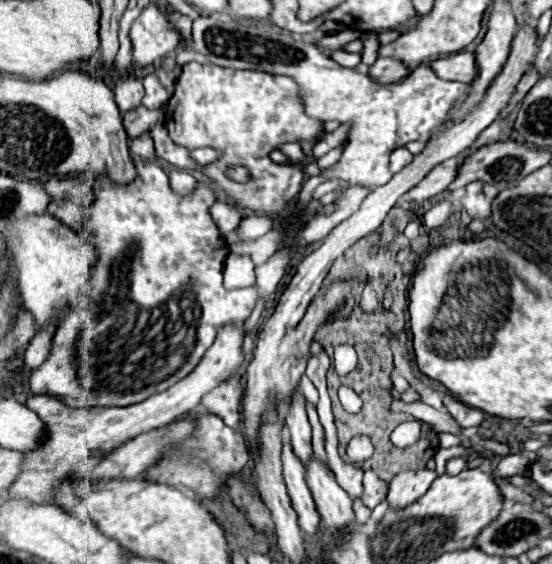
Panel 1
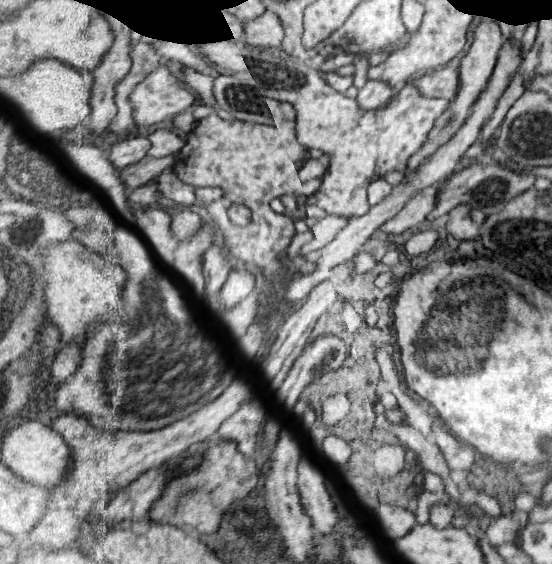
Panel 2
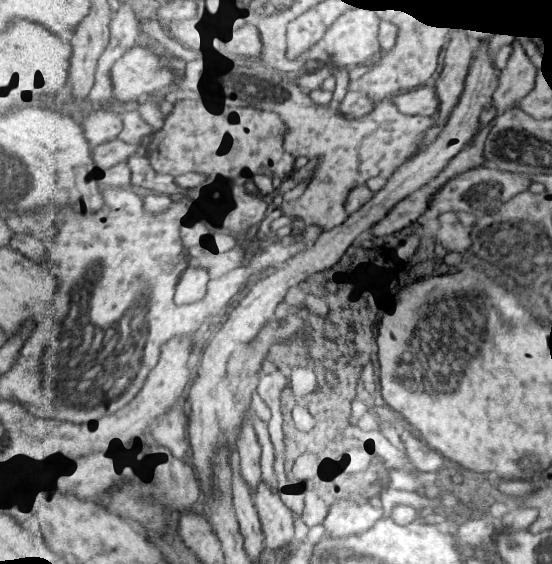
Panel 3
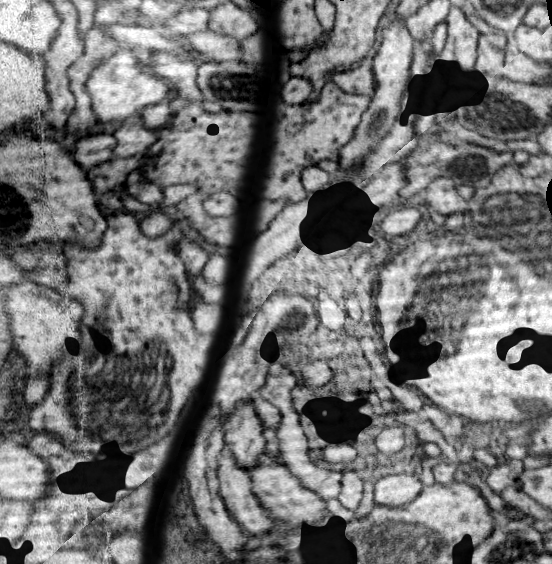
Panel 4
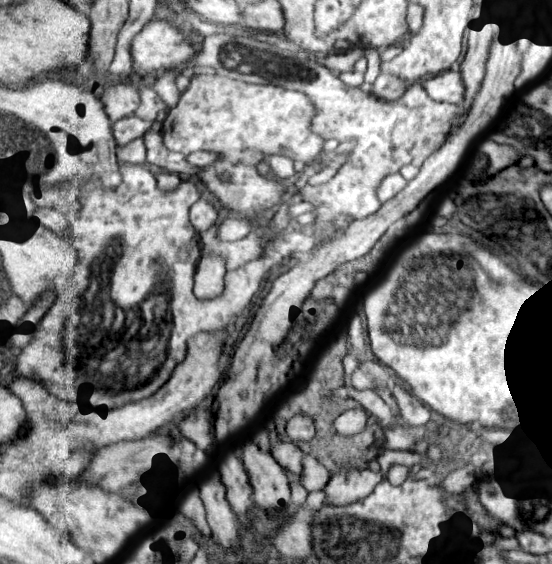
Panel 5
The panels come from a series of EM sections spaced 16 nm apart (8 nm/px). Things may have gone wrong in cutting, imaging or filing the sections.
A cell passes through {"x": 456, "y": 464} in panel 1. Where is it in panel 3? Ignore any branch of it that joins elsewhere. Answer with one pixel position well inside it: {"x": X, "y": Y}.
{"x": 404, "y": 514}

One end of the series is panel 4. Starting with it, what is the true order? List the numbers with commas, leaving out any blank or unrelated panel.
4, 2, 1, 3, 5

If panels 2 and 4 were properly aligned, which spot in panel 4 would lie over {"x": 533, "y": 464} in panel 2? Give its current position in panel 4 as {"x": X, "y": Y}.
{"x": 517, "y": 421}

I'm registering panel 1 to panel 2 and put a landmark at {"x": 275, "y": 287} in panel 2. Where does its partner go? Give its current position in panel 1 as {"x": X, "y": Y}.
{"x": 292, "y": 228}

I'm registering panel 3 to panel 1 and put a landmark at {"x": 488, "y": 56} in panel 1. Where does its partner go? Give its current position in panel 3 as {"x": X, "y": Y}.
{"x": 445, "y": 90}

